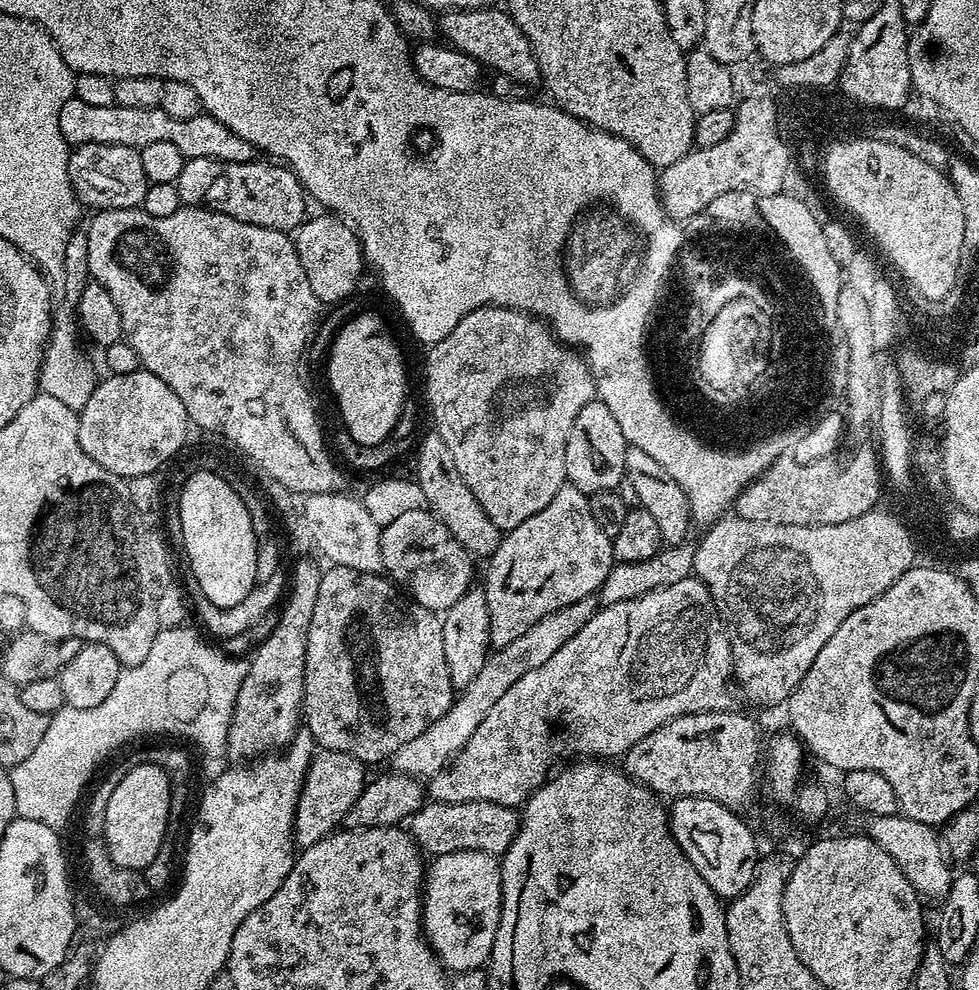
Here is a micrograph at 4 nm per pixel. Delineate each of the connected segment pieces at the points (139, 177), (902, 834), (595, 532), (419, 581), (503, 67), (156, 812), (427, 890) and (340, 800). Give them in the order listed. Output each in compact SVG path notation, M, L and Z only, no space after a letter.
M78 144L68 153L68 173L77 189L85 188L96 196L108 200L109 205L122 208L141 207L149 183L146 170L142 170L140 149L117 144Z
M903 814L874 816L867 822L869 823L866 829L868 839L873 840L882 850L886 850L890 858L894 858L898 870L906 874L917 896L925 901L943 902L951 889L954 871L952 872L953 865L944 854L944 846L940 843L937 829L933 825L912 820Z
M565 482L545 508L511 529L501 539L498 550L487 557L488 569L484 572L482 591L488 607L489 645L496 648L506 646L506 642L514 642L514 638L526 634L526 630L530 630L534 622L546 618L546 614L554 614L554 610L562 610L562 606L570 606L582 598L599 593L614 563L612 537L605 534L598 522L594 522L588 497L589 493Z
M414 509L383 525L380 533L380 563L397 585L408 583L411 599L433 610L443 610L467 592L472 580L472 564L460 543L431 512Z
M485 7L476 10L445 11L438 20L438 28L443 32L449 45L472 56L481 66L493 68L501 77L515 81L519 85L541 83L540 67L532 53L530 42L521 28L513 22L511 15L503 9Z
M151 763L130 770L115 787L104 807L102 835L106 855L119 868L147 870L154 862L159 847L169 835L170 798L169 773Z
M451 852L435 857L422 889L422 927L433 952L449 973L483 969L489 963L494 938L501 935L504 895L500 860L489 852Z
M320 750L313 755L304 783L300 785L300 797L296 802L296 817L292 823L294 840L301 849L308 848L323 836L341 827L342 821L352 808L366 785L365 761L351 752L329 752Z

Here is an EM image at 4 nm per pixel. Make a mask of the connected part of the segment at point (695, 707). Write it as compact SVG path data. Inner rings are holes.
M690 575L682 582L674 582L665 588L655 588L653 592L647 592L633 600L623 600L617 604L601 607L590 618L590 622L586 622L586 626L582 626L582 630L578 630L578 634L574 634L574 638L570 638L570 642L566 642L566 646L562 646L562 650L558 650L558 654L554 654L548 662L542 662L542 666L538 666L538 670L530 670L530 674L522 674L522 678L518 678L518 682L514 682L514 686L510 686L510 690L506 690L506 694L502 694L502 698L498 698L498 702L494 702L494 706L488 711L486 718L482 718L482 722L474 730L474 734L468 739L464 748L456 753L448 767L427 781L427 795L433 801L442 804L461 804L467 800L489 800L495 804L519 805L521 801L531 796L545 780L549 779L550 773L553 771L552 763L562 759L563 756L572 756L568 758L612 758L608 756L616 756L616 758L620 758L630 750L630 746L634 746L634 742L642 742L642 738L646 738L646 734L658 730L658 726L662 726L674 718L685 716L691 712L714 712L727 709L729 707L728 680L730 684L732 679L732 638L728 634L728 625L725 624L719 610L716 609L716 603L710 590L695 575Z

